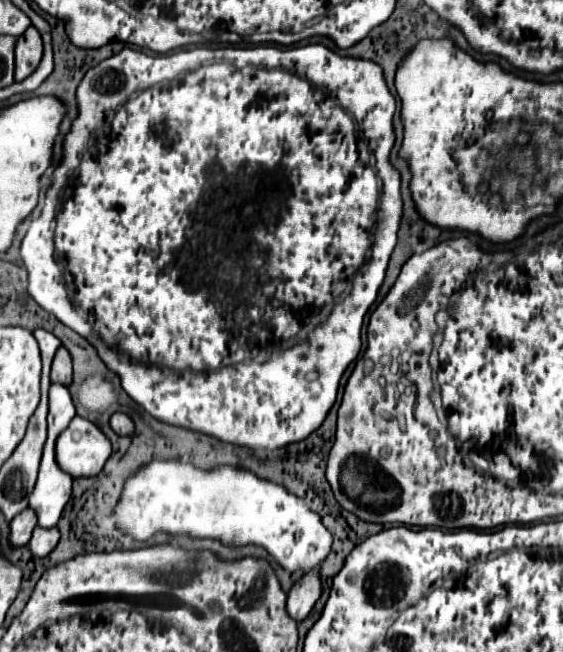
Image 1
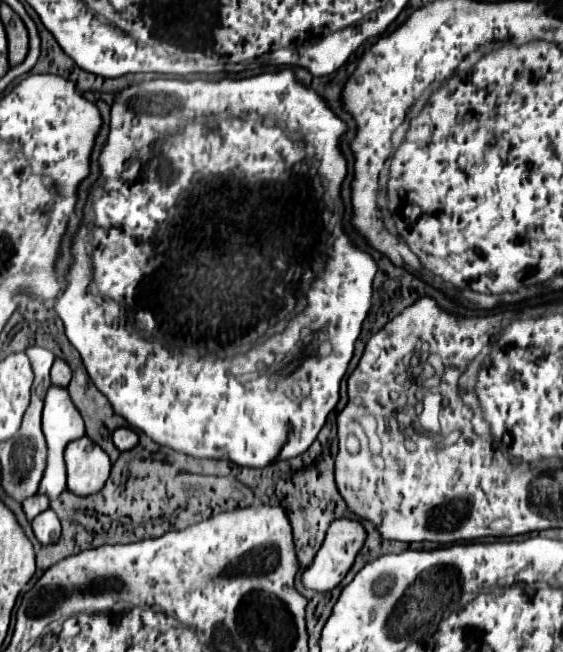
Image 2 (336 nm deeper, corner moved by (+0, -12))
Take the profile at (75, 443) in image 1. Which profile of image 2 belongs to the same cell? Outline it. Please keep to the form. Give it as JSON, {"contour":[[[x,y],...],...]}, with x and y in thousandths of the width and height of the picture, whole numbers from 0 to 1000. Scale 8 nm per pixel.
{"contour":[[[156,669],[124,678],[117,684],[114,706],[124,755],[160,761],[181,752],[199,712],[192,696],[171,678],[163,678]]]}

